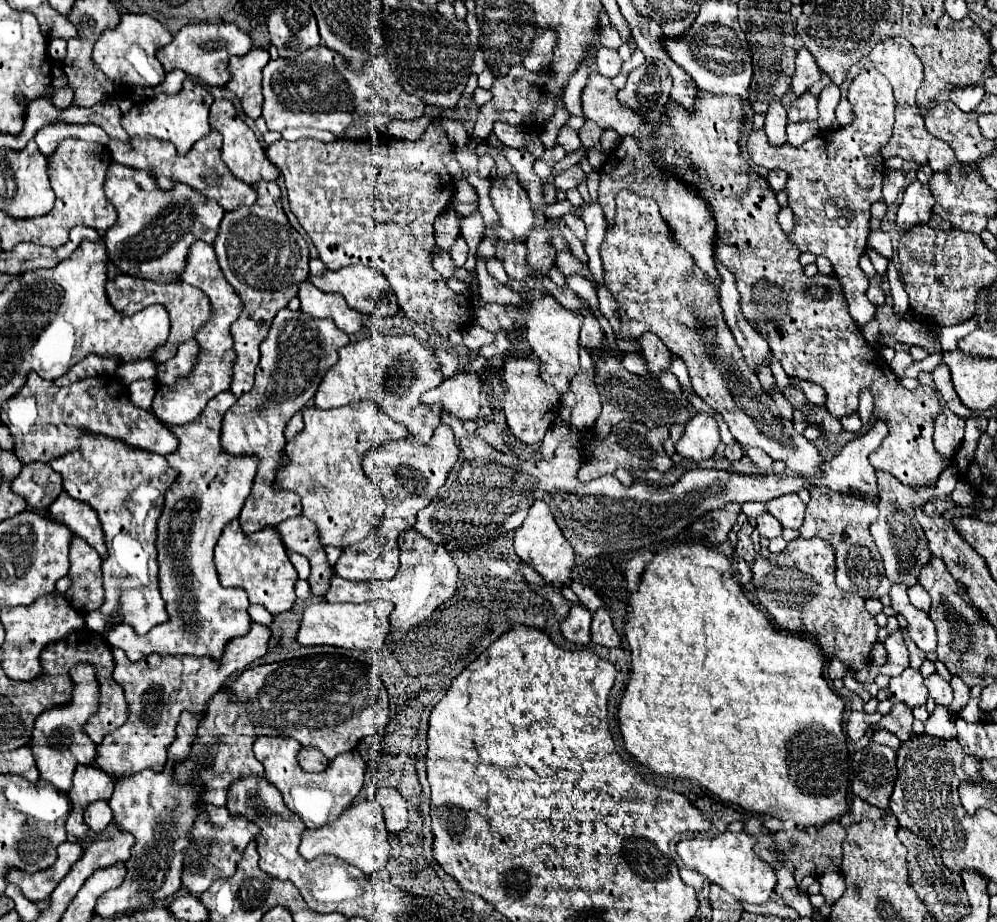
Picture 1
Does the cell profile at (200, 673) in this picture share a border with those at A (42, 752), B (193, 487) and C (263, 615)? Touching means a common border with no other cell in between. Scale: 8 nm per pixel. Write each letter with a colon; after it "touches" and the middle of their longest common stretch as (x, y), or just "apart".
A: touches (95, 754)
B: touches (180, 654)
C: touches (261, 624)

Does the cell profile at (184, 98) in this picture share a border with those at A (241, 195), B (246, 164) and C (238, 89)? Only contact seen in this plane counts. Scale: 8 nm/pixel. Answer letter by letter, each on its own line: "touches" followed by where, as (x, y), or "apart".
A: touches (171, 142)
B: touches (209, 114)
C: apart

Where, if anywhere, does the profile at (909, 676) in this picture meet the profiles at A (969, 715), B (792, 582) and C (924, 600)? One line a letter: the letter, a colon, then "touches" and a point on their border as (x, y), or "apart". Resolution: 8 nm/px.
A: apart
B: apart
C: apart

